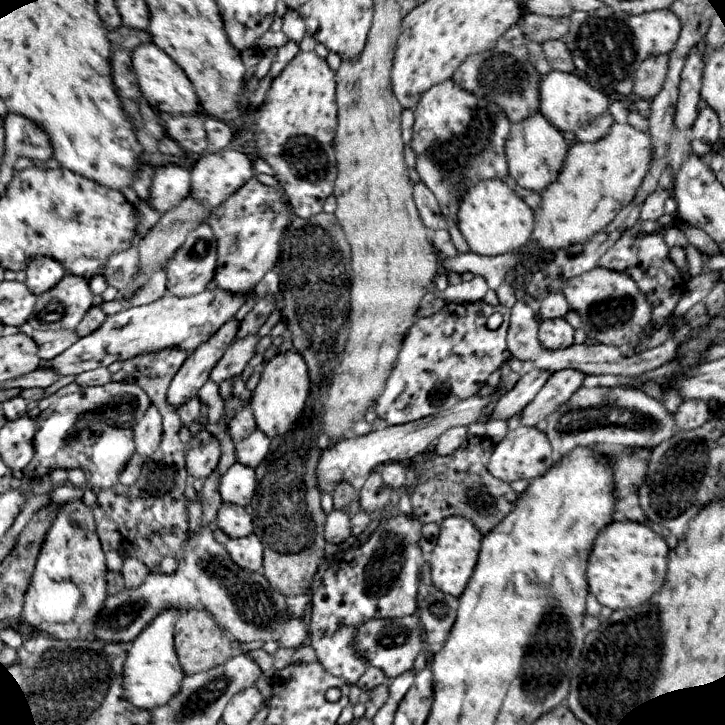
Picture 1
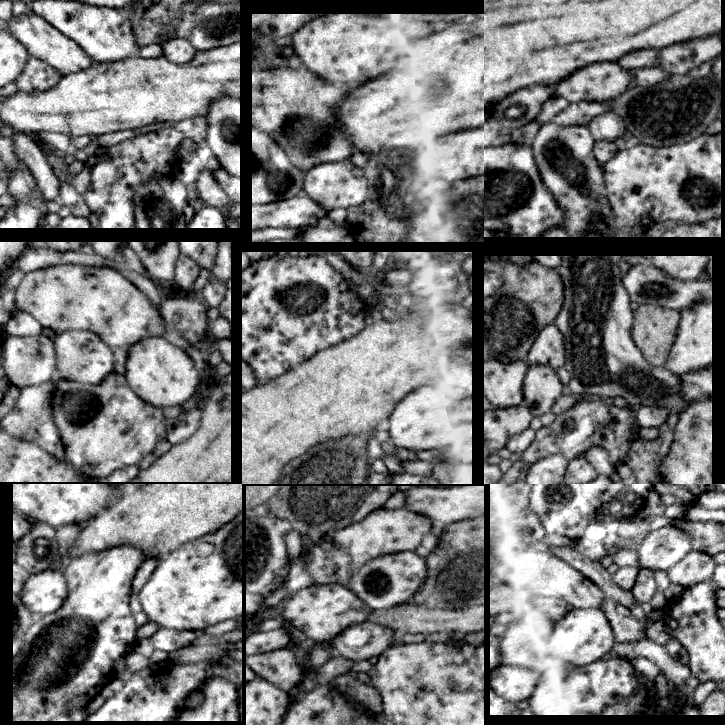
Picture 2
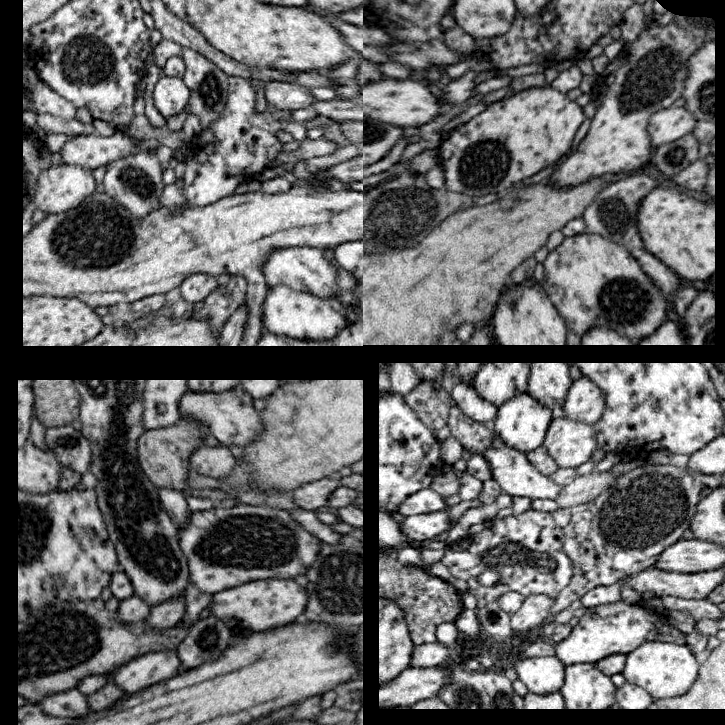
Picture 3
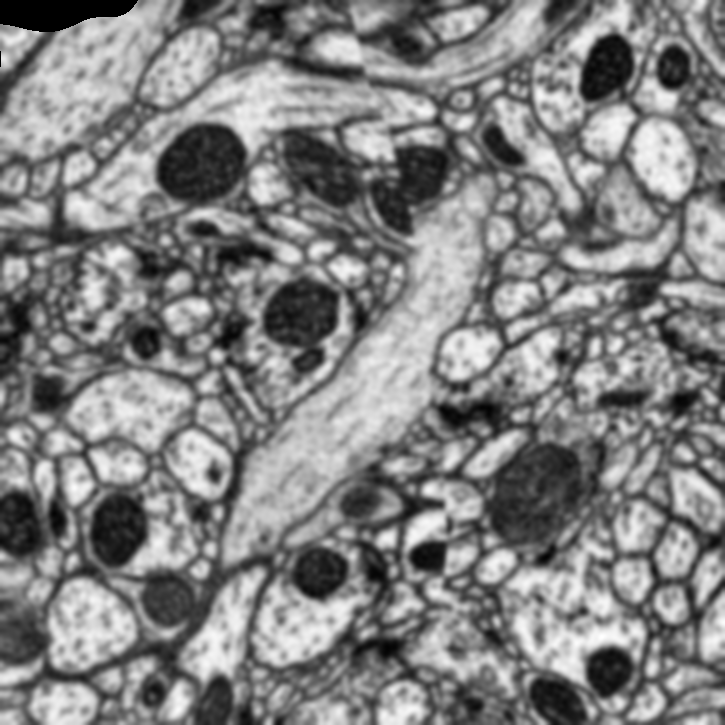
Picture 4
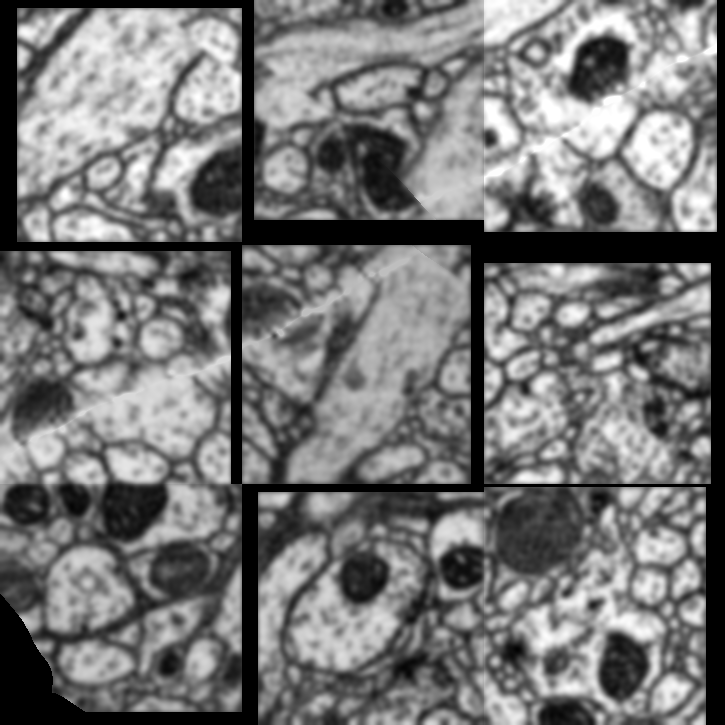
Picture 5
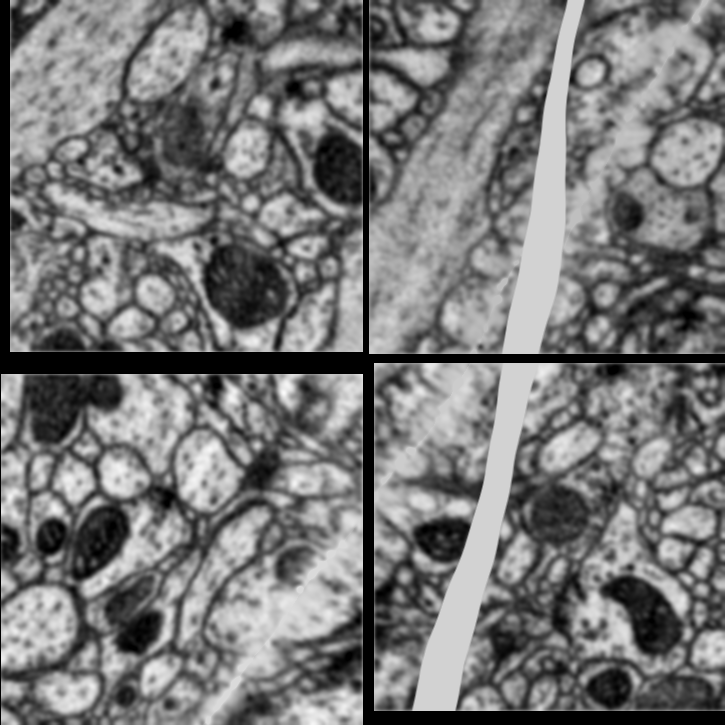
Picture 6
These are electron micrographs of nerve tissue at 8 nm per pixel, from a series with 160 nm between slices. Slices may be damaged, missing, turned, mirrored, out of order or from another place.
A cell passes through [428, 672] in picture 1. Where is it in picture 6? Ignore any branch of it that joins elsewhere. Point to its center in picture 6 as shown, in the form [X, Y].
[425, 22]

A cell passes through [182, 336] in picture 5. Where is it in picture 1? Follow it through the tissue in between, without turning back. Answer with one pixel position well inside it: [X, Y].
[554, 335]

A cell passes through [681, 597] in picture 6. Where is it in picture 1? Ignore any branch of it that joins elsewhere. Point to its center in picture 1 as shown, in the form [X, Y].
[78, 223]

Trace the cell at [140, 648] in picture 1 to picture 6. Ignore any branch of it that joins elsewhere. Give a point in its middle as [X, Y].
[687, 155]

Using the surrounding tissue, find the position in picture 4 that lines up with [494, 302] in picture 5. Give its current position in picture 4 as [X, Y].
[526, 285]

